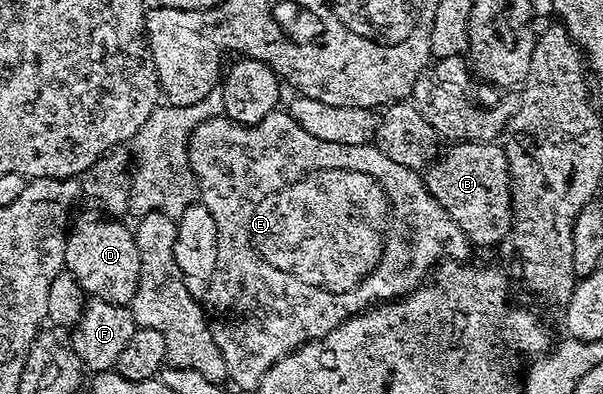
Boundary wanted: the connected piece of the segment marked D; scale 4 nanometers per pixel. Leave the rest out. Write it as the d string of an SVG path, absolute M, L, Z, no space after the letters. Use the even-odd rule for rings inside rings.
M84 213L71 222L67 230L68 242L64 252L64 269L76 280L89 298L131 306L134 291L138 291L138 247L131 228L118 225L117 220L103 221L96 213Z

